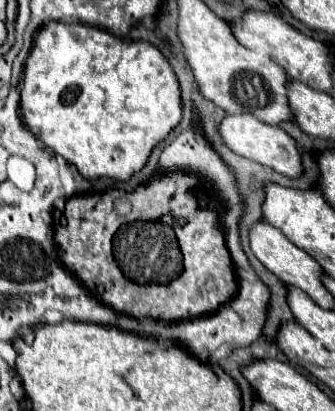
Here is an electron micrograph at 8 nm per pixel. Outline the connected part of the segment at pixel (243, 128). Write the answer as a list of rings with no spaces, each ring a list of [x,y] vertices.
[[[243,112],[243,114],[227,116],[221,122],[219,130],[221,130],[221,136],[223,136],[225,144],[233,152],[237,152],[237,154],[241,154],[241,156],[245,156],[253,162],[259,162],[263,166],[269,166],[275,172],[285,174],[289,178],[299,178],[303,174],[303,164],[301,164],[301,154],[297,150],[297,142],[285,130],[281,130],[279,126],[265,124],[265,122],[257,120],[253,114]]]

